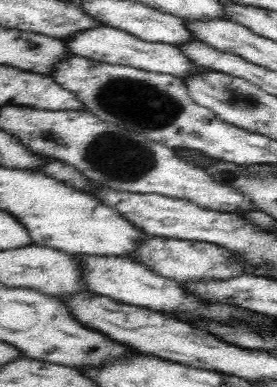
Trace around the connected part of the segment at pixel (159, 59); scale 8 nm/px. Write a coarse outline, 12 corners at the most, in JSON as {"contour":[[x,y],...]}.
{"contour":[[107,26],[65,43],[74,56],[181,80],[213,72],[178,46]]}

